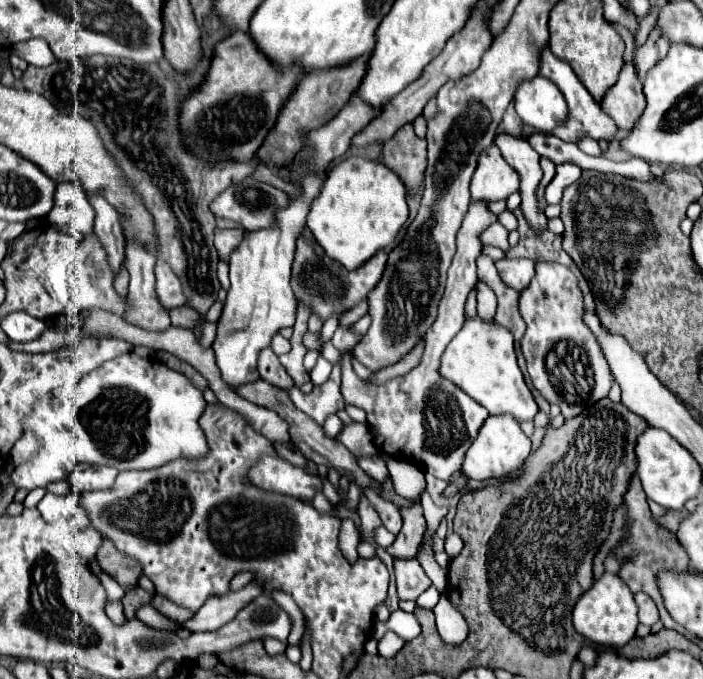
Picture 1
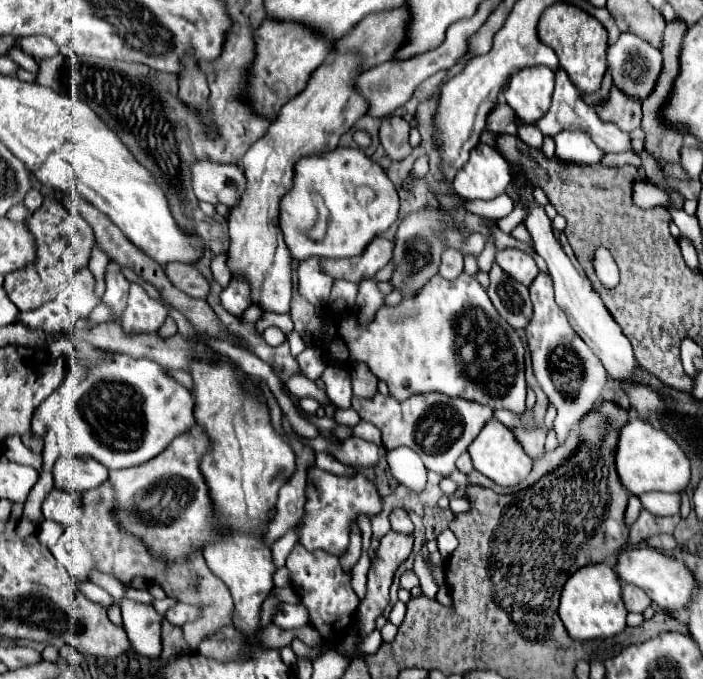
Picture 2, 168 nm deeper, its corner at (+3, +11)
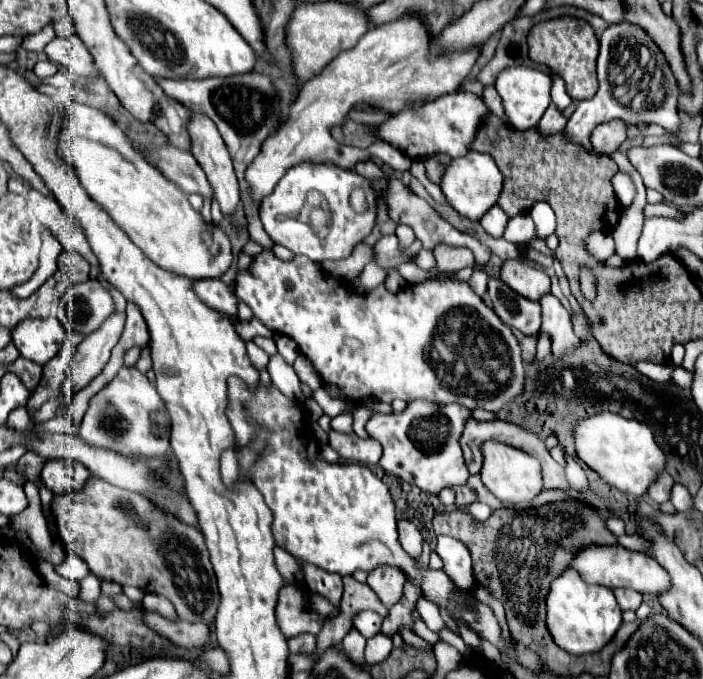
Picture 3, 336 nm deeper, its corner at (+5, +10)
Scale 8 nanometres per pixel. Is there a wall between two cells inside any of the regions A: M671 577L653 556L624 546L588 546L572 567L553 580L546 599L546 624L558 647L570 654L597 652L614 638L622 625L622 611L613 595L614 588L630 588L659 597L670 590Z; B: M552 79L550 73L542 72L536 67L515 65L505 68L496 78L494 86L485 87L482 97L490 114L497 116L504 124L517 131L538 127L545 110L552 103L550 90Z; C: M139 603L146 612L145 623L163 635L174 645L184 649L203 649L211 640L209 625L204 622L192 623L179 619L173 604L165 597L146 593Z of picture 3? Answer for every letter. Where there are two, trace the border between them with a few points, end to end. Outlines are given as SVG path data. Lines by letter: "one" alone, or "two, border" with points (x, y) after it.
A: two, border (571, 567), (589, 583), (604, 584), (612, 589)
B: two, border (494, 86), (501, 98), (504, 113), (510, 124)
C: two, border (146, 611), (157, 612), (168, 619), (178, 619)

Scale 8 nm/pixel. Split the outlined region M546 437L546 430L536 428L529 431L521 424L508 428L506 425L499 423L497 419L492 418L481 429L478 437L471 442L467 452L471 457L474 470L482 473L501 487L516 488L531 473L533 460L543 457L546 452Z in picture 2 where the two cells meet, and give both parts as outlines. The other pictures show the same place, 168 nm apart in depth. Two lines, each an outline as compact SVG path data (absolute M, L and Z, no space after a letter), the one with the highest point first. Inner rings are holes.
M494 418L481 429L478 437L469 445L467 452L471 457L474 470L504 488L516 488L533 469L533 459L525 453L510 428Z
M521 424L510 428L513 432L515 439L519 441L525 453L531 457L531 459L539 459L543 457L545 450L545 440L547 437L546 430L536 428L536 429L525 429Z

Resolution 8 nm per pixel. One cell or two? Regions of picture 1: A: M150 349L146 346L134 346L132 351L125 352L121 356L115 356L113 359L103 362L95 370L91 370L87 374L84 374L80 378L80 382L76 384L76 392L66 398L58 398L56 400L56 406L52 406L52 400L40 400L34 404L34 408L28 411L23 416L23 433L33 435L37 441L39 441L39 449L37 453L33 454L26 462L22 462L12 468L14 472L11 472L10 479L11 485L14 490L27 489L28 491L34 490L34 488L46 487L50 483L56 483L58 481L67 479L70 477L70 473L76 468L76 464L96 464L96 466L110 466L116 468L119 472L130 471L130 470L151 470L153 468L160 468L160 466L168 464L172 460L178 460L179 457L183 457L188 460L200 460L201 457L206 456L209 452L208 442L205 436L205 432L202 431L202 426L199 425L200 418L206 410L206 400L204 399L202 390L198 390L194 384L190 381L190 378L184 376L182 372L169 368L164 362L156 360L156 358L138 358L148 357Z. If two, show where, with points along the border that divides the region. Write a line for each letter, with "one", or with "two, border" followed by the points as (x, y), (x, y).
A: one

